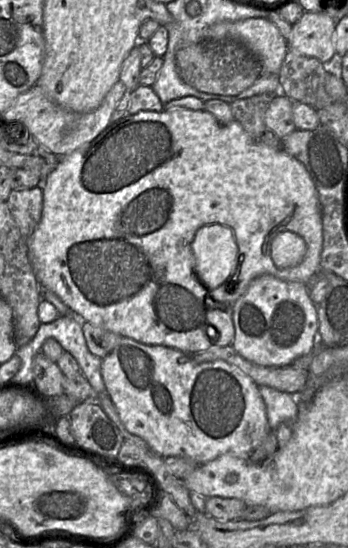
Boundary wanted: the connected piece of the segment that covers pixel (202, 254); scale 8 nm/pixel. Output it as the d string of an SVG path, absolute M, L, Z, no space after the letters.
M213 223L199 228L191 245L194 269L207 289L225 283L237 264L238 246L232 229Z

